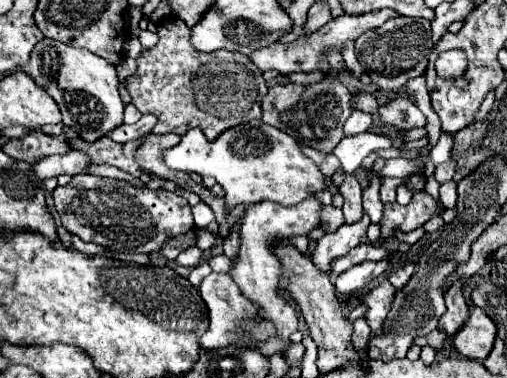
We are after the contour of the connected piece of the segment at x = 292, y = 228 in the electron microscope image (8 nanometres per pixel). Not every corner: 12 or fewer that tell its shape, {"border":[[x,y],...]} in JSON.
{"border":[[258,202],[244,210],[228,274],[276,336],[238,346],[284,352],[298,330],[280,290],[276,244],[320,228],[322,202]]}

